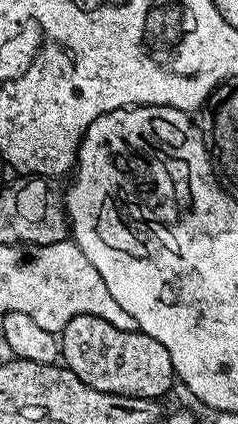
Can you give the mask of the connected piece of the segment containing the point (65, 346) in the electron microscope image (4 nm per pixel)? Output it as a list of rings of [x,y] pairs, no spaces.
[[[77,315],[68,321],[60,333],[60,359],[84,385],[92,385],[100,393],[161,400],[176,383],[172,357],[156,337],[148,337],[137,329],[116,329],[116,325],[91,315]]]

